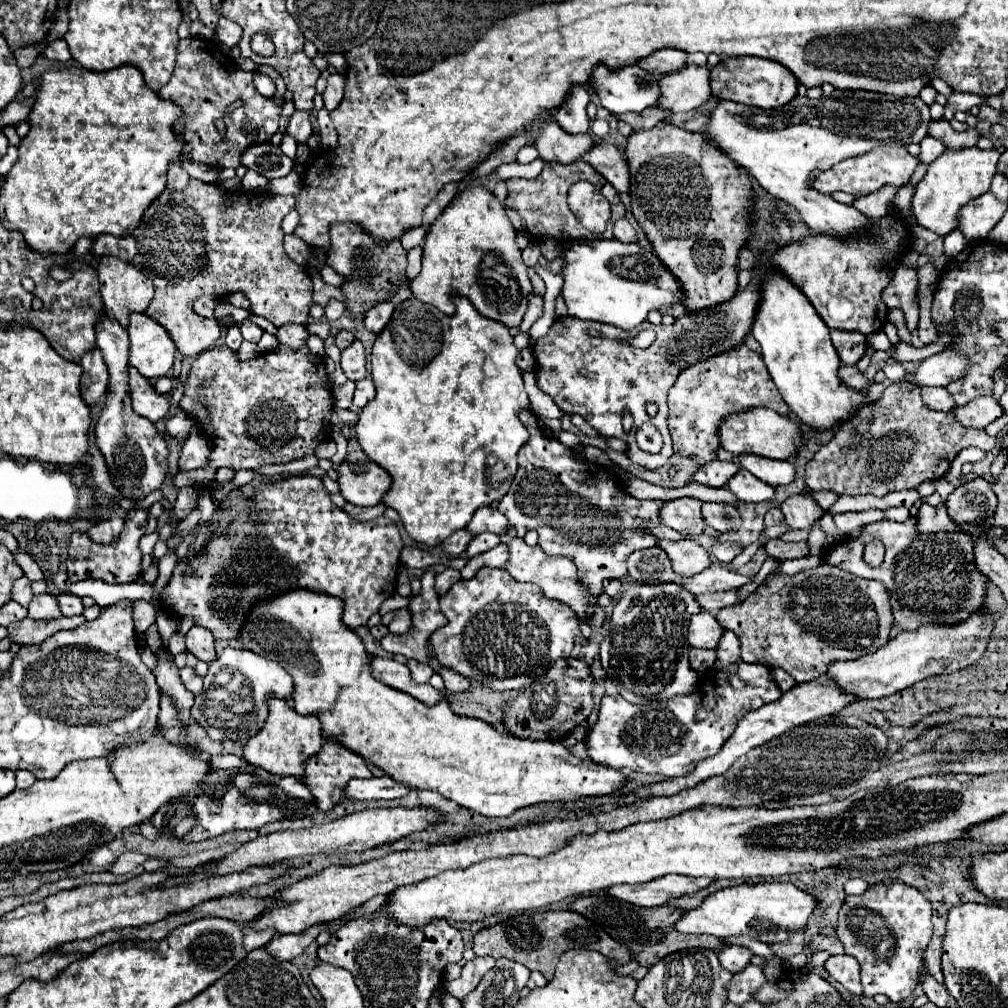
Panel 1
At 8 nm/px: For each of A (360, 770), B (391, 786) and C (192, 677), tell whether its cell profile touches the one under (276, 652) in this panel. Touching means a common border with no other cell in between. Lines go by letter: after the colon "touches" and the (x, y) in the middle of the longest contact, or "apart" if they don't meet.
A: touches (347, 747)
B: touches (396, 780)
C: apart

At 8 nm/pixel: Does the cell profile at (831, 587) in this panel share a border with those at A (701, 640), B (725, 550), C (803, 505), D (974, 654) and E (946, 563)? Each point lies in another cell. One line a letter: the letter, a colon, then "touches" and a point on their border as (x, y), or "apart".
A: touches (720, 624)
B: apart
C: apart
D: touches (855, 658)
E: touches (867, 577)

